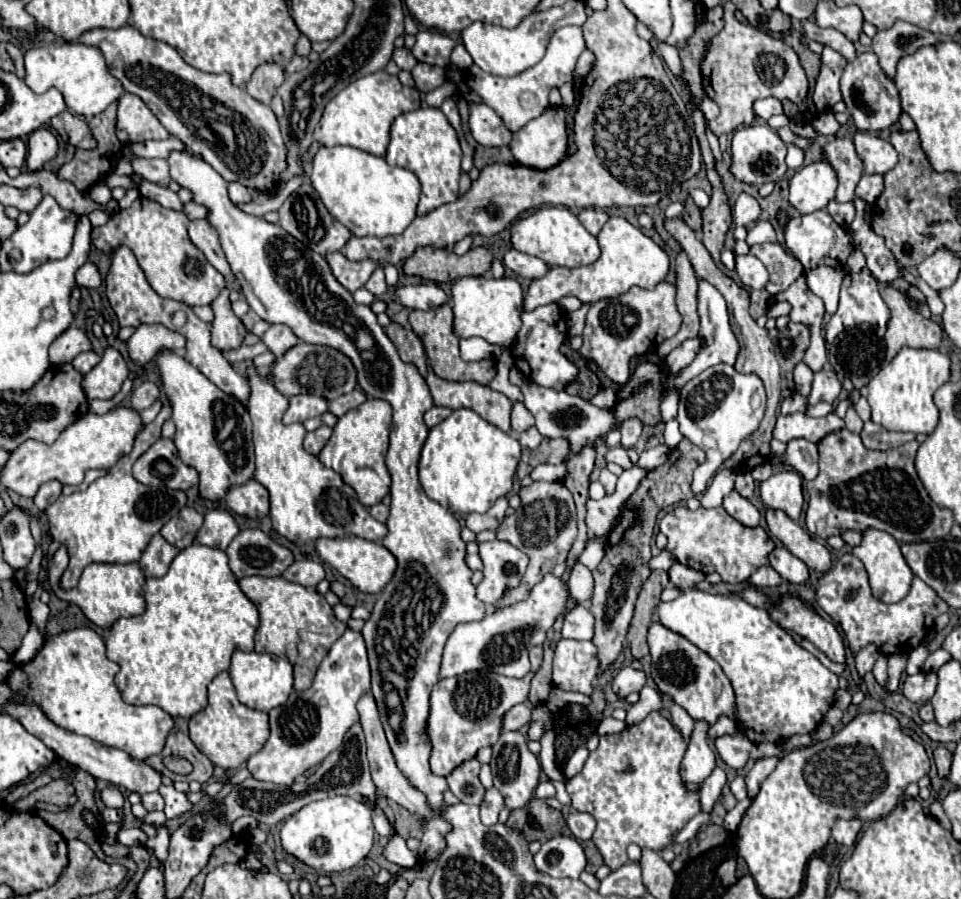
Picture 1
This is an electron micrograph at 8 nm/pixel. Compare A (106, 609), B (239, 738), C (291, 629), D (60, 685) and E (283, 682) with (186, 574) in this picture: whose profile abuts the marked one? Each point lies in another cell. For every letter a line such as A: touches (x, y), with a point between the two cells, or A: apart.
A: touches (137, 614)
B: touches (207, 694)
C: touches (254, 606)
D: touches (119, 690)
E: touches (233, 652)

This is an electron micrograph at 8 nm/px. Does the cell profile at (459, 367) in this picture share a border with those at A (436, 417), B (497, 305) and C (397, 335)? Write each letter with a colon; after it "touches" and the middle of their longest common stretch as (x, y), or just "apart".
A: apart
B: touches (452, 322)
C: touches (421, 343)

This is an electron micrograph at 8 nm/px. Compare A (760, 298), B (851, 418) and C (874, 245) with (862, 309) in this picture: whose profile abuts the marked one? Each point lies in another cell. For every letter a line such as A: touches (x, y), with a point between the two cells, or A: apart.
A: apart
B: apart
C: touches (872, 273)

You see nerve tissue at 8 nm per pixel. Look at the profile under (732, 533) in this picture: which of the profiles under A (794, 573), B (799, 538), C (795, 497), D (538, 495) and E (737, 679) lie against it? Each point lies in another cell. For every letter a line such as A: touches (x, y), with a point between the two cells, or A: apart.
A: touches (770, 552)
B: touches (771, 536)
C: apart
D: apart
E: touches (690, 567)

